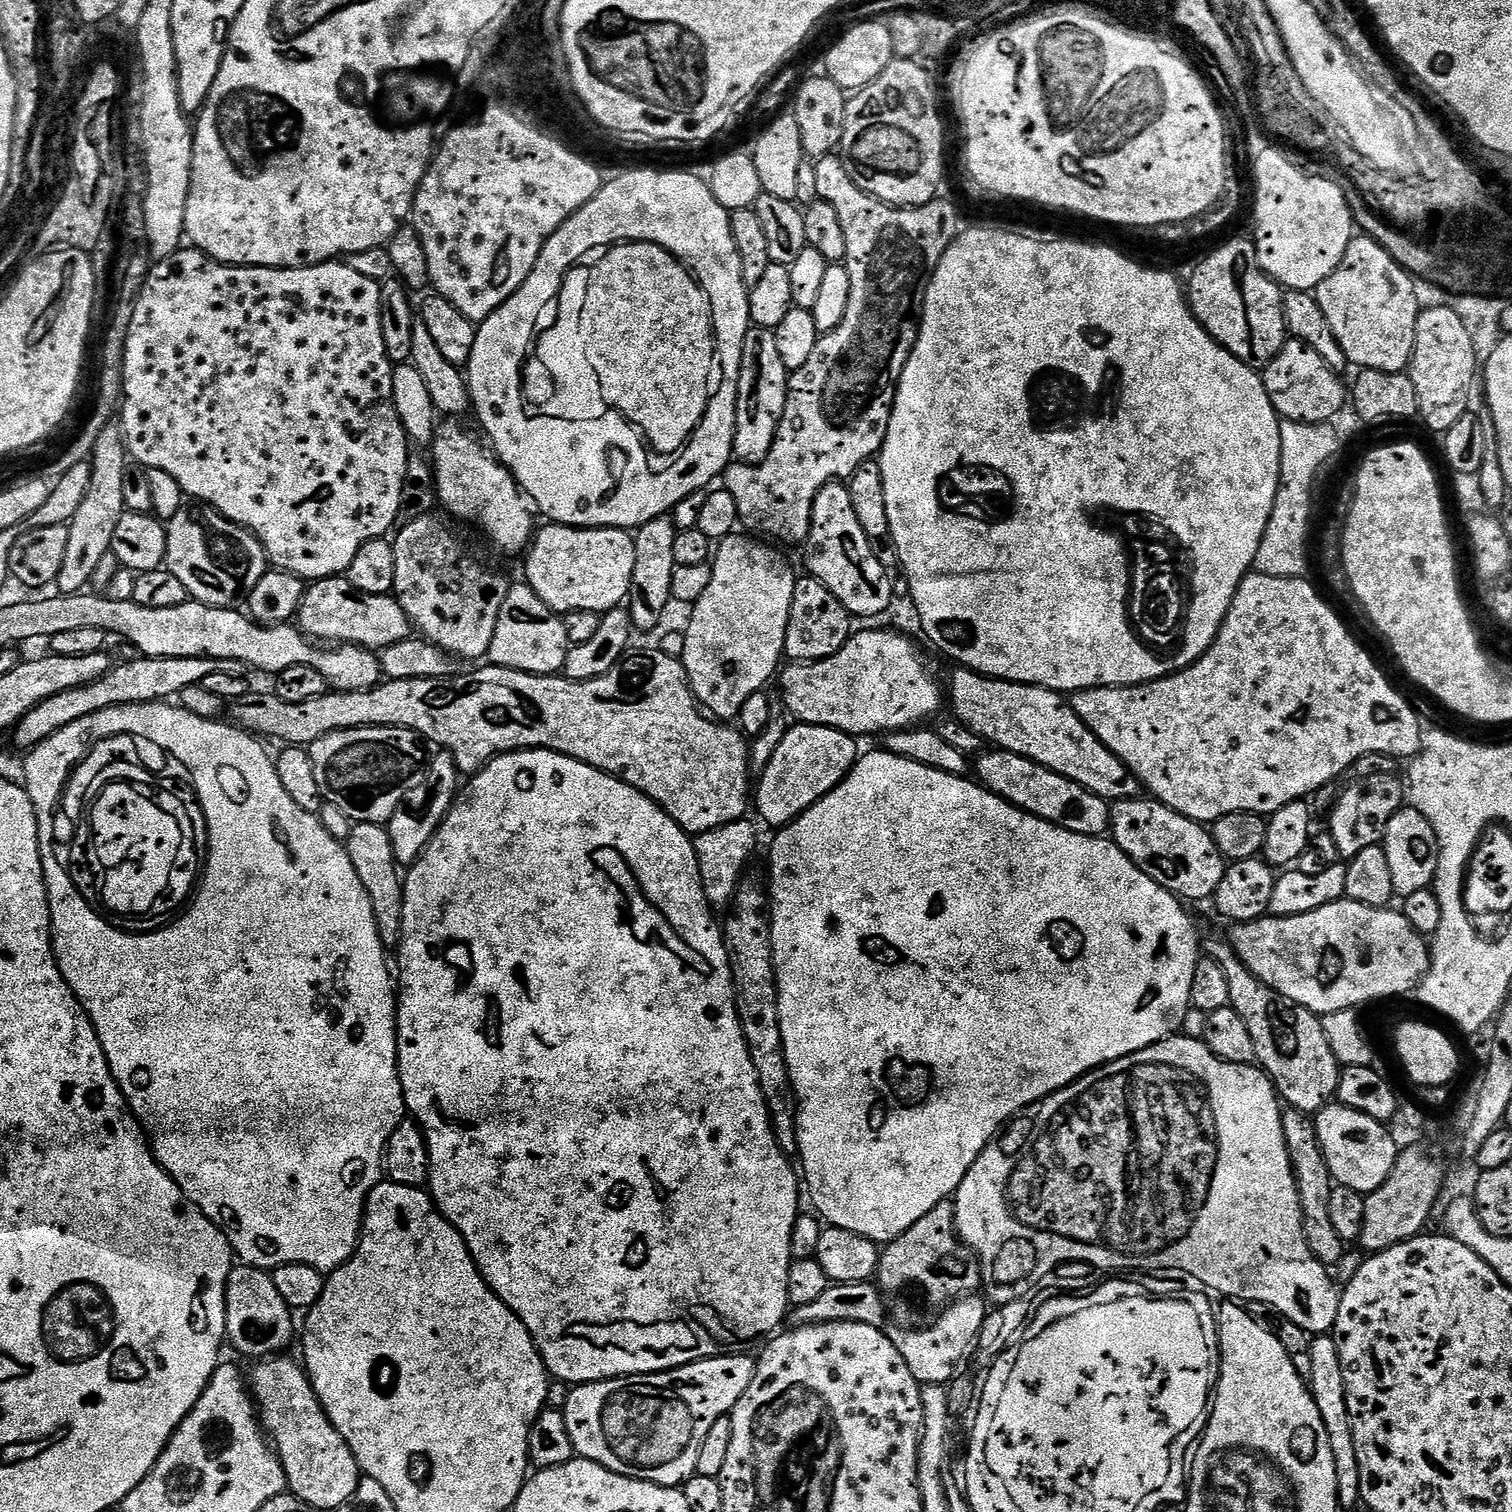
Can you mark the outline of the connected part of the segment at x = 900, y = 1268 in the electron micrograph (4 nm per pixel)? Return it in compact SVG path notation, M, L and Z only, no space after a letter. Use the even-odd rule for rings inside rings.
M951 1199L938 1202L910 1230L883 1245L875 1279L881 1293L890 1301L891 1319L893 1316L900 1326L927 1326L953 1301L979 1293L980 1261L956 1233L955 1203Z

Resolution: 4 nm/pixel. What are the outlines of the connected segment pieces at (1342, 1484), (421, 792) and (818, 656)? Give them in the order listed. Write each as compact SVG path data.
M1320 1334L1315 1337L1312 1349L1308 1352L1308 1372L1306 1383L1308 1391L1314 1398L1314 1406L1318 1406L1318 1414L1322 1414L1322 1422L1326 1426L1326 1434L1330 1438L1330 1450L1334 1454L1334 1470L1338 1478L1339 1507L1352 1508L1361 1503L1360 1499L1360 1471L1358 1470L1358 1456L1354 1454L1354 1438L1348 1421L1346 1410L1346 1392L1342 1382L1342 1368L1338 1362L1336 1342L1331 1335Z
M443 750L437 751L435 754L437 756L431 757L424 781L405 798L400 809L392 815L386 825L390 834L390 842L394 846L396 863L400 866L411 866L416 863L416 859L424 852L425 846L436 837L436 831L440 829L448 812L458 799L462 773L456 767L456 760L450 753Z
M804 574L797 579L794 586L794 602L790 606L790 622L784 639L784 656L792 662L811 662L824 660L832 656L853 635L854 617L852 613L822 586L811 574Z

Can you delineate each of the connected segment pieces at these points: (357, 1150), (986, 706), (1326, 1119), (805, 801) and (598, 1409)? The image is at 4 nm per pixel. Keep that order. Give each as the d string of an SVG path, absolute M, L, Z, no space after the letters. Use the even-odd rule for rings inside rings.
M153 702L153 703L151 703L151 704L124 704L124 720L126 720L126 724L128 724L128 722L130 722L130 732L129 732L129 734L126 734L126 735L118 735L118 733L117 733L117 732L112 732L112 736L100 736L100 740L92 740L92 744L88 744L88 748L84 748L84 756L80 756L80 760L76 760L76 764L72 764L72 768L68 768L68 775L70 775L70 776L64 776L64 784L60 784L60 796L56 796L56 813L58 813L58 814L66 814L66 812L78 812L78 813L80 813L80 814L82 814L82 813L84 813L84 820L85 820L85 822L86 822L86 823L88 823L88 824L90 824L90 825L88 825L88 824L84 824L84 825L82 825L82 826L81 826L81 828L80 828L80 833L78 833L78 834L77 834L77 836L76 836L76 849L74 849L74 850L73 850L73 852L72 852L72 864L73 864L73 866L74 866L74 867L76 867L76 869L74 869L74 870L73 870L73 872L72 872L72 880L73 880L73 881L72 881L72 880L71 880L71 878L70 878L70 877L68 877L68 873L69 873L69 872L70 872L70 868L69 868L69 865L68 865L68 864L67 864L67 863L65 863L65 864L63 864L63 866L58 866L58 868L56 868L56 866L52 866L52 868L47 868L47 869L46 869L46 871L45 871L45 872L44 872L44 881L45 881L45 882L46 882L46 894L47 894L47 895L48 895L48 905L49 905L49 906L50 906L50 922L51 922L51 923L52 923L52 949L54 949L54 951L56 951L56 965L57 965L57 966L59 966L59 967L60 967L60 973L61 973L61 974L62 974L62 978L66 978L66 982L67 982L67 983L68 983L68 985L69 985L69 986L70 986L70 990L71 990L71 991L72 991L72 992L73 992L73 994L74 994L74 995L75 995L75 996L76 996L76 997L77 997L77 998L78 998L78 1002L79 1002L79 1003L80 1003L80 1005L81 1005L81 1006L82 1006L82 1007L84 1007L84 1008L85 1008L85 1010L87 1010L87 1012L88 1012L88 1017L89 1017L89 1018L90 1018L90 1019L91 1019L91 1020L92 1020L92 1025L93 1025L93 1026L94 1026L94 1027L95 1027L95 1028L96 1028L96 1033L97 1033L97 1034L98 1034L98 1038L99 1038L99 1039L100 1039L100 1041L101 1041L101 1042L102 1042L102 1050L103 1050L103 1051L104 1051L104 1053L105 1053L105 1054L106 1054L106 1058L107 1058L107 1059L108 1059L108 1065L109 1065L109 1066L110 1066L110 1070L111 1070L111 1071L112 1071L112 1073L113 1073L113 1074L114 1074L114 1078L115 1078L115 1079L116 1079L116 1081L118 1081L118 1083L120 1083L120 1089L121 1089L121 1090L122 1090L122 1094L123 1094L123 1095L124 1095L124 1096L125 1096L125 1097L126 1097L126 1099L127 1099L127 1100L128 1100L128 1106L129 1106L129 1108L131 1108L131 1110L132 1110L132 1113L134 1113L134 1114L135 1114L135 1116L136 1116L136 1118L137 1118L137 1120L139 1120L139 1121L140 1121L140 1127L141 1127L141 1128L143 1128L143 1129L144 1129L144 1131L145 1131L145 1133L146 1133L146 1135L147 1135L147 1137L148 1137L148 1139L149 1139L149 1141L150 1141L150 1143L151 1143L151 1145L152 1145L152 1151L153 1151L153 1152L155 1152L155 1154L156 1154L156 1160L157 1160L157 1161L158 1161L158 1162L159 1162L159 1163L160 1163L160 1164L161 1164L161 1166L162 1166L162 1167L164 1167L164 1168L165 1168L165 1169L166 1169L166 1171L167 1171L167 1172L168 1172L168 1173L169 1173L169 1174L170 1174L170 1175L172 1175L172 1180L173 1180L173 1181L174 1181L174 1182L175 1182L175 1183L176 1183L176 1185L178 1185L178 1187L179 1187L179 1188L180 1188L180 1189L182 1189L182 1191L183 1191L183 1192L184 1192L184 1195L185 1195L185 1196L189 1196L189 1198L190 1198L190 1199L192 1199L192 1201L194 1201L194 1202L195 1202L195 1203L196 1203L196 1205L197 1205L197 1206L198 1206L198 1207L200 1207L200 1209L201 1209L201 1210L202 1210L202 1214L206 1214L206 1218L210 1218L210 1219L211 1219L211 1220L213 1220L213 1222L214 1222L214 1223L216 1223L216 1225L217 1225L217 1226L218 1226L218 1227L220 1227L220 1228L221 1228L221 1229L222 1229L222 1231L223 1231L223 1232L224 1232L224 1233L225 1233L225 1234L226 1234L226 1238L227 1238L227 1239L228 1239L228 1243L229 1243L229 1244L231 1244L231 1245L232 1245L232 1251L233 1251L233 1253L235 1253L235 1255L236 1255L236 1256L237 1256L237 1257L239 1257L239 1259L240 1259L240 1260L241 1260L241 1261L243 1261L243 1263L246 1263L246 1264L253 1264L253 1265L254 1265L254 1266L255 1266L255 1268L262 1268L262 1269L265 1269L265 1270L271 1270L271 1269L274 1269L274 1268L277 1268L277 1267L278 1267L278 1266L282 1266L282 1265L283 1265L283 1264L306 1264L306 1265L308 1265L308 1266L314 1266L314 1267L315 1267L315 1268L317 1268L317 1270L319 1270L319 1272L323 1272L323 1273L325 1273L325 1274L330 1274L330 1273L332 1273L332 1271L333 1271L333 1270L334 1270L334 1269L335 1269L335 1268L338 1268L338 1267L340 1267L340 1265L341 1265L341 1264L345 1264L345 1263L346 1263L346 1261L348 1261L348 1259L350 1259L350 1257L352 1257L352 1255L354 1255L354 1253L356 1253L356 1245L357 1245L357 1243L358 1243L358 1241L359 1241L359 1238L360 1238L360 1230L361 1230L361 1227L362 1227L362 1225L363 1225L363 1222L364 1222L364 1203L365 1203L365 1202L366 1202L366 1201L367 1201L367 1200L368 1200L368 1196L369 1196L369 1195L370 1195L370 1194L371 1194L371 1193L372 1193L372 1190L373 1190L373 1188L375 1188L375 1187L376 1187L376 1185L377 1185L377 1184L379 1184L379 1183L381 1183L381 1180L382 1180L382 1173L383 1173L383 1172L384 1172L384 1171L385 1171L385 1166L384 1166L384 1153L385 1153L385 1152L387 1152L387 1151L388 1151L388 1139L389 1139L389 1138L390 1138L390 1134L394 1134L394 1130L395 1130L395 1129L396 1129L396 1127L398 1127L398 1125L399 1125L399 1124L400 1124L400 1122L401 1122L401 1120L403 1120L403 1119L405 1119L405 1116L406 1116L406 1109L405 1109L405 1106L404 1106L404 1091L403 1091L403 1090L402 1090L402 1082L401 1082L401 1081L400 1081L400 1071L399 1071L399 1070L398 1070L398 1042L397 1042L397 1041L396 1041L396 1005L397 1005L397 1003L398 1003L398 988L397 988L397 985L396 985L396 984L395 984L395 983L394 983L394 972L393 972L393 969L392 969L392 972L391 972L391 970L390 970L390 969L388 969L388 960L387 960L387 958L386 958L386 957L384 957L384 955L386 955L386 949L385 949L385 947L384 947L384 944L383 944L383 943L382 943L382 942L381 942L381 941L380 941L380 935L379 935L379 934L378 934L378 926L377 926L377 925L376 925L376 923L375 923L375 922L374 922L374 906L370 906L370 898L369 898L369 897L368 897L368 895L367 895L367 894L366 894L366 890L365 890L365 889L364 889L364 887L363 887L363 886L362 886L362 882L361 882L361 881L360 881L360 879L359 879L359 878L358 878L358 870L354 870L354 862L350 862L350 858L349 858L349 857L348 857L348 850L347 850L347 847L345 847L345 845L344 845L344 844L343 844L343 843L341 843L341 841L338 841L338 840L336 840L336 839L335 839L335 838L334 838L334 837L332 837L332 836L331 836L331 835L330 835L330 834L329 834L329 832L328 832L328 831L326 831L326 829L324 829L324 823L322 823L322 821L320 821L320 817L319 817L319 815L317 815L317 813L315 813L315 812L307 812L307 811L306 811L306 810L302 810L302 806L298 806L298 802L294 802L294 798L290 798L290 794L286 794L286 786L282 786L282 778L278 778L278 770L277 770L277 769L276 769L276 761L275 761L275 759L273 759L273 757L272 757L272 756L271 756L271 755L270 755L270 756L269 756L269 757L268 757L268 752L267 752L267 750L266 750L266 749L264 749L264 748L263 748L263 746L262 746L262 745L260 745L260 744L263 744L263 743L261 743L261 741L260 741L260 740L259 740L259 739L257 739L257 737L256 737L256 736L255 736L255 735L253 735L253 733L251 733L251 732L246 732L246 731L244 731L244 729L243 729L243 728L241 728L241 727L239 727L239 726L233 726L233 725L232 725L232 724L231 724L231 723L228 723L228 724L229 724L229 725L228 725L228 724L220 724L220 723L221 723L221 721L220 721L220 720L219 720L219 719L215 719L215 720L207 720L207 719L206 719L206 718L202 718L202 717L201 717L201 716L199 716L199 715L198 715L198 714L194 714L194 713L193 713L193 712L188 712L188 711L186 711L186 709L184 709L184 708L182 708L182 707L179 707L179 706L177 706L177 705L176 705L176 704L175 704L175 703L172 703L172 702ZM207 856L208 856L208 869L206 869L206 870L205 870L205 872L204 872L204 885L202 885L202 886L201 886L201 888L200 888L200 893L198 893L198 894L197 894L197 896L196 896L196 901L194 901L194 902L193 902L193 904L192 904L192 909L190 909L190 910L189 910L189 912L188 912L188 913L186 913L186 914L185 914L185 916L184 916L184 917L182 917L182 918L181 918L181 920L180 920L180 924L174 924L174 925L172 925L172 926L171 926L171 927L170 927L170 928L168 928L168 929L166 929L166 930L165 930L165 932L148 932L148 931L150 931L150 930L151 930L151 928L152 928L152 927L154 927L154 926L155 926L155 924L160 924L160 923L162 923L162 922L163 922L163 920L168 920L168 919L170 919L170 918L171 918L171 916L172 916L172 915L174 915L174 914L175 914L175 912L176 912L176 911L178 911L178 910L179 910L179 908L180 908L180 907L182 907L182 906L183 906L183 904L184 904L184 903L186 903L186 902L187 902L187 900L188 900L188 895L190 895L190 894L191 894L191 892L192 892L192 887L194 887L194 886L195 886L195 884L196 884L196 879L198 879L198 878L199 878L199 876L200 876L200 867L202 867L202 866L203 866L203 864L204 864L204 859L206 859L206 858L207 858ZM128 932L148 932L148 933L146 933L146 934L145 934L145 936L131 936L131 934L130 934L130 933L128 933Z
M963 666L955 670L957 672L953 674L952 681L946 684L947 699L948 696L952 699L951 715L980 736L984 742L1046 766L1051 772L1057 772L1068 780L1078 782L1078 786L1082 786L1095 796L1100 796L1103 800L1115 802L1141 795L1142 785L1133 772L1084 725L1076 711L1072 709L1071 703L1061 693L1052 692L1049 688L1038 688L1034 684L1011 684L1008 680L982 676Z
M1333 1102L1315 1113L1314 1119L1326 1166L1339 1187L1367 1194L1378 1190L1386 1182L1394 1169L1398 1149L1389 1129L1381 1121L1366 1114L1358 1114L1358 1110L1350 1110L1339 1102Z
M793 723L788 733L782 738L774 756L765 766L763 772L759 773L760 785L754 788L754 808L760 811L760 816L772 827L772 830L779 830L786 824L798 819L808 808L815 804L826 794L830 794L836 787L848 777L848 771L856 765L858 751L856 752L857 741L848 733L837 728L827 728L817 724Z
M725 1354L723 1356L711 1356L709 1360L699 1360L693 1364L687 1364L681 1368L671 1368L668 1372L651 1372L641 1376L615 1376L613 1380L599 1380L597 1384L578 1384L571 1389L568 1401L562 1405L562 1411L566 1418L566 1430L570 1430L570 1442L572 1443L573 1453L577 1457L593 1460L594 1463L608 1468L612 1472L617 1472L623 1476L629 1476L635 1480L645 1480L651 1484L657 1484L663 1488L680 1488L688 1479L696 1475L698 1466L698 1450L702 1450L702 1442L706 1439L706 1434L718 1418L729 1415L732 1407L746 1394L746 1386L756 1373L756 1360L753 1357L744 1356L745 1354Z

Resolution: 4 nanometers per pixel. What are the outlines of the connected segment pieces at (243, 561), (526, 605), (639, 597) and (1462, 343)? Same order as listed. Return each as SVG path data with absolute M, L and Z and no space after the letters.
M185 506L173 520L167 521L168 555L166 567L186 586L193 601L210 608L235 609L262 582L270 570L268 555L253 532L227 520L215 508Z
M527 582L513 583L506 594L506 602L502 602L502 614L498 614L498 626L494 626L487 659L497 668L513 668L532 676L551 676L563 669L569 647L563 619L538 598Z
M671 515L659 516L646 522L634 532L634 578L628 591L626 607L632 627L637 633L652 632L664 620L664 611L673 603L672 579L674 562L674 538L677 534L676 521Z
M1440 304L1437 308L1425 307L1421 311L1416 323L1412 363L1406 375L1414 382L1414 394L1418 394L1419 419L1424 419L1430 431L1448 432L1458 418L1469 415L1468 399L1472 396L1472 387L1478 384L1478 363L1473 338L1455 307Z

